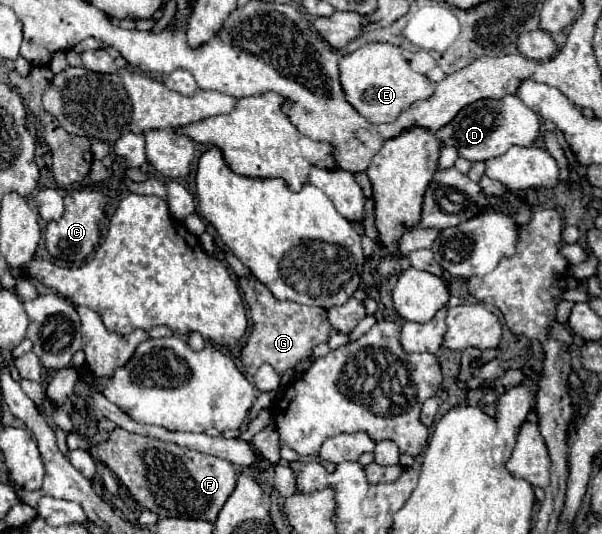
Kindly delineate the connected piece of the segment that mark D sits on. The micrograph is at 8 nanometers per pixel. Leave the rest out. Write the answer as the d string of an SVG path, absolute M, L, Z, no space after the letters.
M509 94L501 100L479 100L463 108L449 124L435 132L439 146L453 146L465 160L491 160L505 154L511 146L531 146L541 136L539 116L527 108L517 96Z

